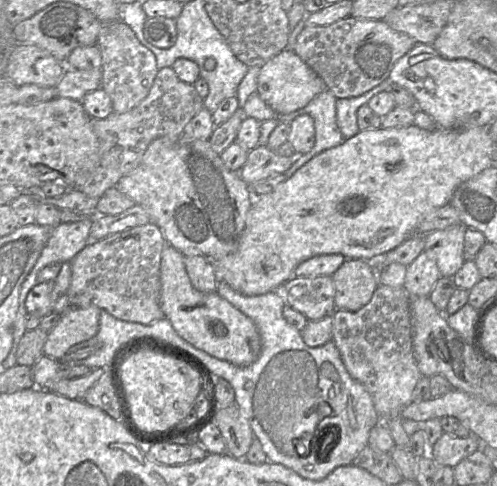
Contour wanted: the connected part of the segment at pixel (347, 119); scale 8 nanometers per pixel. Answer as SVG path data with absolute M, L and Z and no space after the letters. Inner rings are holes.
M388 78L370 91L351 98L338 98L336 100L337 125L345 140L355 136L359 131L357 123L358 109L369 102L369 100L382 91L387 91L393 82Z

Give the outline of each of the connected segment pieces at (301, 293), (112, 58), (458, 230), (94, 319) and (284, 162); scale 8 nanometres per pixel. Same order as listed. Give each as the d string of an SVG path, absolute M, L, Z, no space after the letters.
M292 276L286 283L287 304L309 321L319 320L334 312L335 286L332 276Z
M121 20L102 23L96 45L102 58L101 88L109 95L113 112L128 112L148 95L158 72L156 58L139 42L132 29Z
M456 224L423 235L425 250L433 253L441 277L453 277L462 267L465 229Z
M96 306L68 309L48 333L44 355L59 360L72 346L94 337L99 330L100 313Z
M257 146L248 152L247 160L240 169L241 178L248 184L285 173L296 161L296 155L284 157L267 146Z

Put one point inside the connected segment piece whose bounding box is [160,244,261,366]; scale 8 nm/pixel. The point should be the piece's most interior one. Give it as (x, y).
(206, 320)

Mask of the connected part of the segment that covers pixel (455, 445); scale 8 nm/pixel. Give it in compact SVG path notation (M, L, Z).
M443 432L435 444L429 447L428 453L438 466L454 468L461 460L477 451L479 440L473 435L458 437Z

